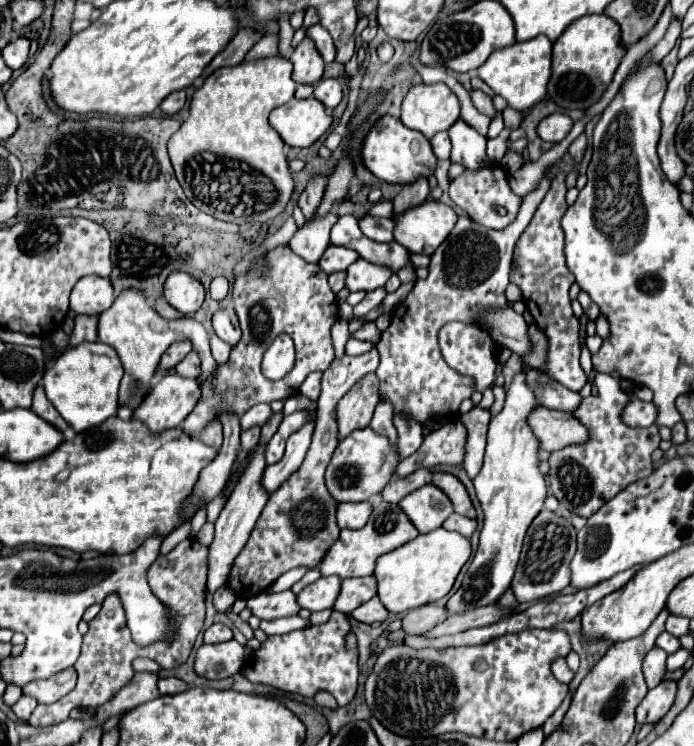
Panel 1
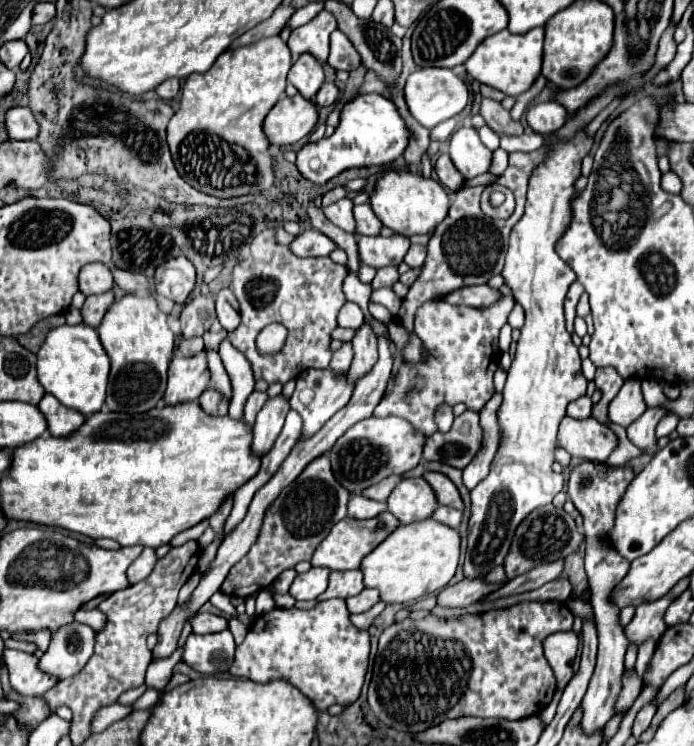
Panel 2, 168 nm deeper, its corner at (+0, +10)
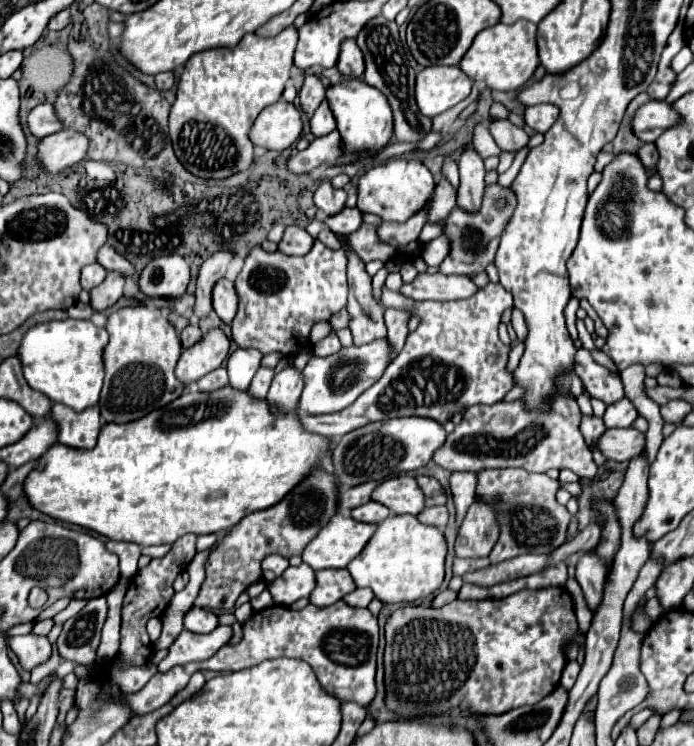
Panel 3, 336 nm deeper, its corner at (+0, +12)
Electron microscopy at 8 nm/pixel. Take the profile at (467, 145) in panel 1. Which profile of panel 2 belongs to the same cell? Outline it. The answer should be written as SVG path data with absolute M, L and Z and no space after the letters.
M462 126L452 134L448 154L466 180L488 172L492 166L492 152L482 144L472 126Z

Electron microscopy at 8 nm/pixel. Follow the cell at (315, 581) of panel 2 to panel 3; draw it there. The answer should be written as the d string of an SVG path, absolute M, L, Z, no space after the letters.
M308 564L288 566L284 574L268 584L268 592L272 594L274 604L290 606L292 602L310 596L314 590L314 570Z

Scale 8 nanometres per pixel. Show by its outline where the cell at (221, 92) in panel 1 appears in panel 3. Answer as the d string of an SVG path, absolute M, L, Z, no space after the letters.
M290 24L286 30L272 38L262 38L258 34L246 34L242 42L238 42L232 50L218 48L194 54L178 80L176 100L170 108L170 138L174 144L174 152L184 168L200 178L226 178L234 172L248 170L252 164L254 146L250 144L248 130L254 124L256 116L270 104L278 102L284 90L286 80L290 78L292 56L298 42L298 30Z

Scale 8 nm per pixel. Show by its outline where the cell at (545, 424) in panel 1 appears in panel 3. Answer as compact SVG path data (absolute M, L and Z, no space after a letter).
M632 426L622 430L606 430L602 440L598 440L598 448L602 448L602 454L610 460L630 462L644 452L646 436Z

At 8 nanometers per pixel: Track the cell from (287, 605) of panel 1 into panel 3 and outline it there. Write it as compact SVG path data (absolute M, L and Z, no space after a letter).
M270 554L262 560L262 578L264 580L274 580L278 576L282 576L282 572L288 568L288 560L278 556L278 554Z

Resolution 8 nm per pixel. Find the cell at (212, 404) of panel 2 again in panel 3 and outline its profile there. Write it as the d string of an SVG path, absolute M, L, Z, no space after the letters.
M220 366L218 370L206 374L204 378L200 378L198 382L198 390L202 392L212 392L212 390L218 390L218 388L224 388L228 384L228 376L226 376L226 366Z

